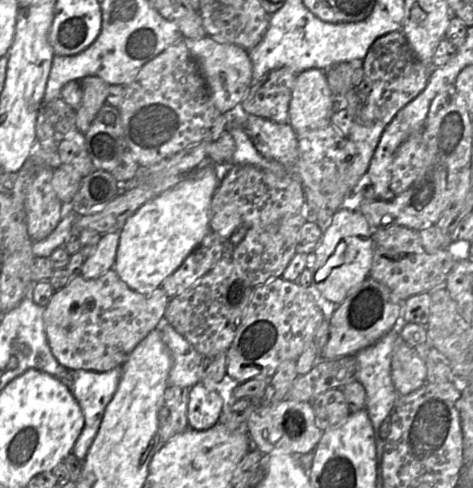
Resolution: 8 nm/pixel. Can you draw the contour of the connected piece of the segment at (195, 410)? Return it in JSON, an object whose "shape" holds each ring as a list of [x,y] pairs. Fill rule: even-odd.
{"shape":[[[199,381],[189,391],[188,428],[198,431],[210,429],[219,422],[222,406],[221,396]]]}

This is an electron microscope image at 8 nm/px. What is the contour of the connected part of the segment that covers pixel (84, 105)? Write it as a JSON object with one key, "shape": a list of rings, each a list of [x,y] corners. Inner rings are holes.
{"shape":[[[86,76],[81,79],[83,96],[76,109],[77,130],[86,133],[100,108],[106,104],[108,84],[98,76]]]}

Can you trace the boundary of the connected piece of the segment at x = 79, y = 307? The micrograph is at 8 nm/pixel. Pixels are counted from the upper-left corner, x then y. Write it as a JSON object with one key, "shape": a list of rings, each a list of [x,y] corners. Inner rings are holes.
{"shape":[[[115,270],[96,279],[73,277],[61,290],[56,291],[43,314],[45,333],[54,357],[69,369],[106,372],[122,366],[136,346],[162,321],[169,303],[162,288],[150,292],[137,292],[123,282]]]}

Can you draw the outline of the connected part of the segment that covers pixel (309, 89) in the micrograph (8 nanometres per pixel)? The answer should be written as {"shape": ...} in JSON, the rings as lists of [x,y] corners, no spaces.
{"shape":[[[308,69],[297,74],[289,104],[288,123],[295,133],[331,124],[333,95],[324,71]]]}

